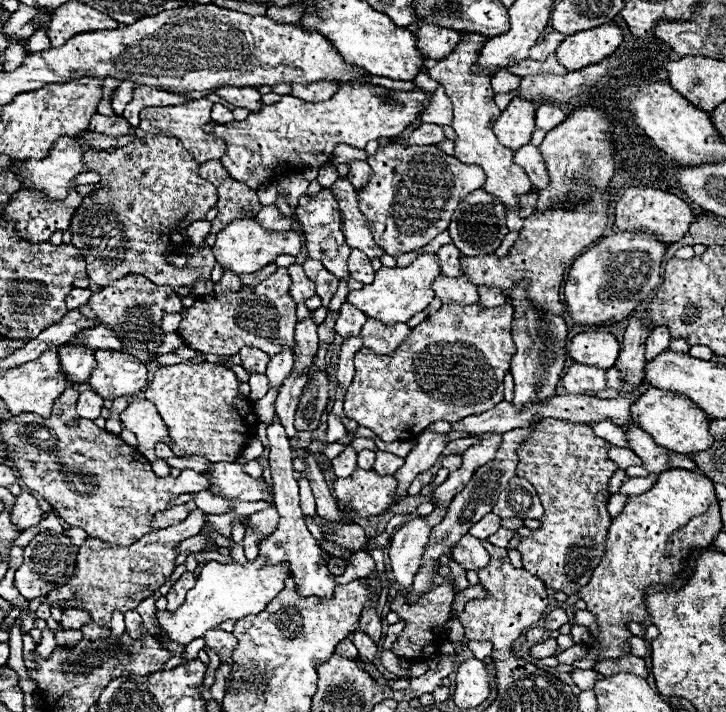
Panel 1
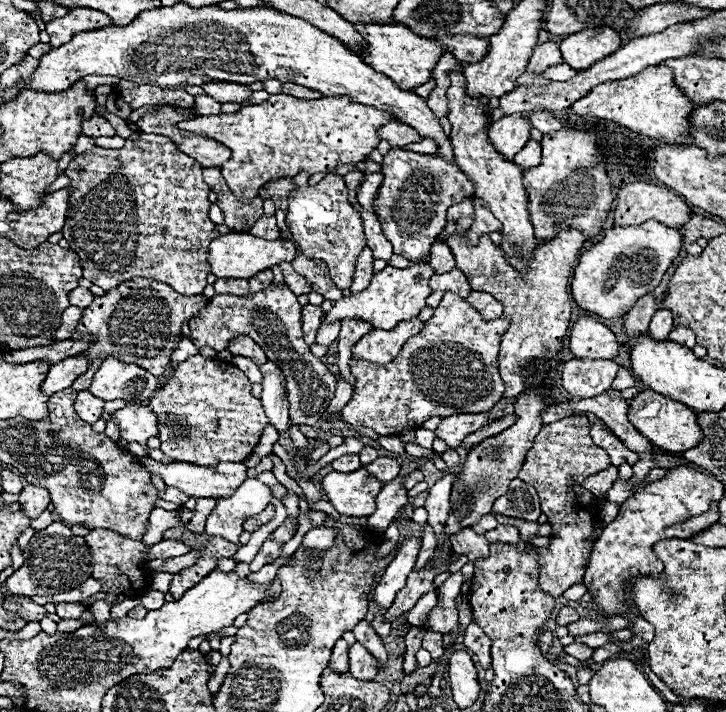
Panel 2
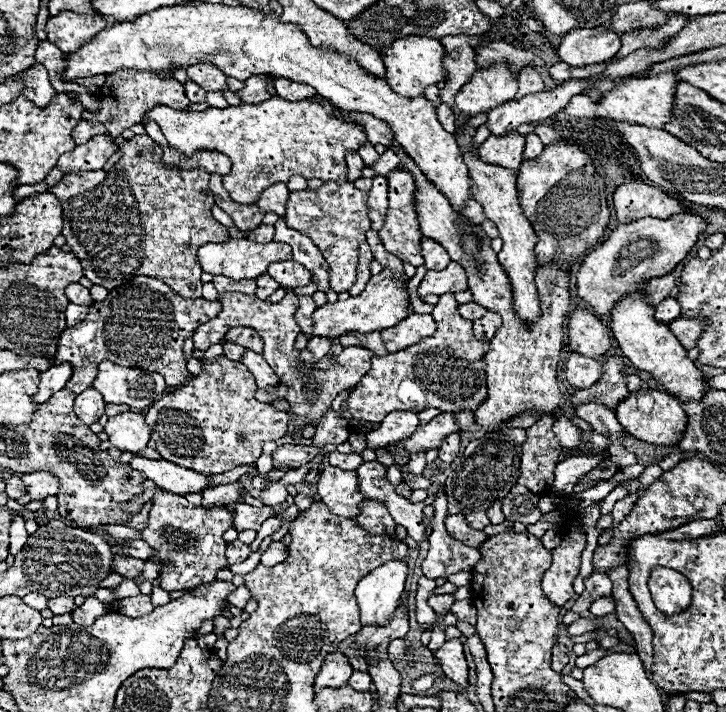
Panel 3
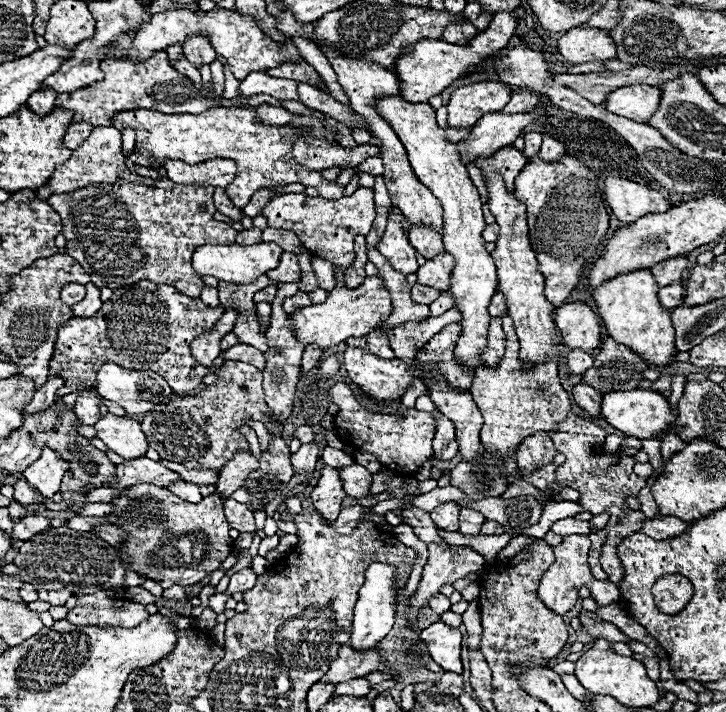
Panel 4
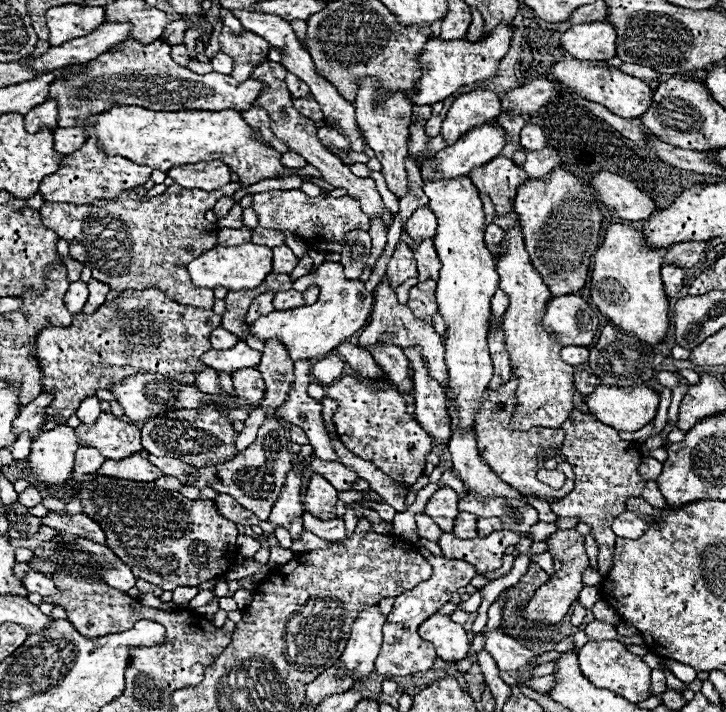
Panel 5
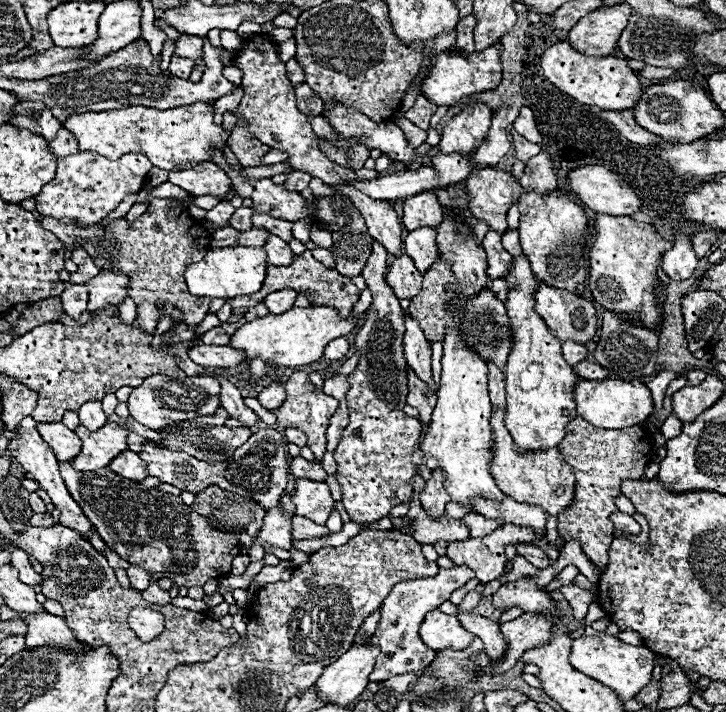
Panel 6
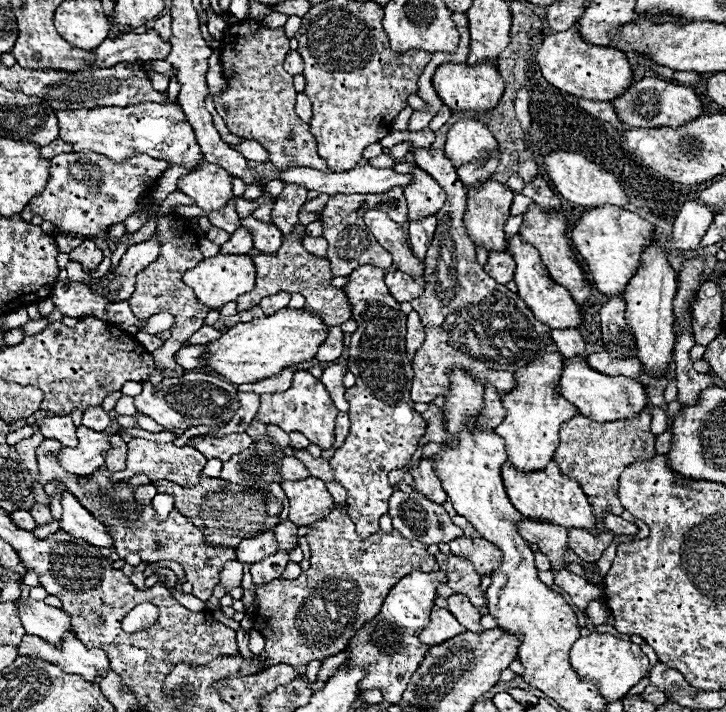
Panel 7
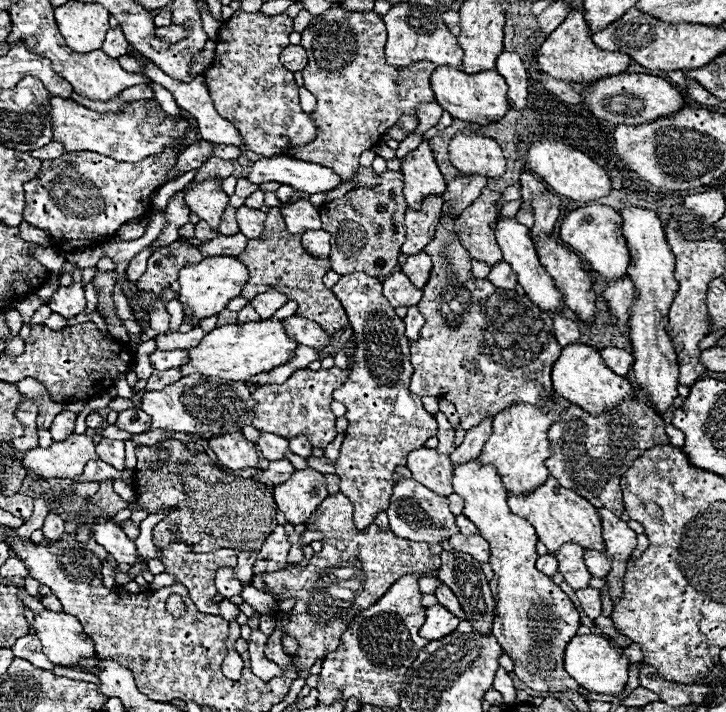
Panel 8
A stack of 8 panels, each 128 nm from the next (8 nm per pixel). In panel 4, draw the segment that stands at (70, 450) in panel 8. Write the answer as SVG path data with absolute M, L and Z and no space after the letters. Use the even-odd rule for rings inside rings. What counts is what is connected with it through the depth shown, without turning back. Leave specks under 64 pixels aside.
M106 414L106 416L102 416L102 420L98 420L98 422L94 424L94 428L96 428L96 438L100 438L110 450L114 450L114 452L116 452L120 458L124 458L124 460L134 460L136 456L144 456L146 450L148 450L146 436L144 436L144 432L140 430L140 422L134 420L134 418Z

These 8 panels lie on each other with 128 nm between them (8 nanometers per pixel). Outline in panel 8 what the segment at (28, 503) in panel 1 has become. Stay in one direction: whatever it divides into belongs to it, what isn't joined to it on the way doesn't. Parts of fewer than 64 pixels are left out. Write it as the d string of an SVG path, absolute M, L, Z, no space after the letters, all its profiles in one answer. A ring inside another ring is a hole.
M70 410L60 412L60 414L54 418L52 426L50 426L52 438L54 438L54 440L66 440L66 438L72 434L72 430L74 430L76 418L78 418L76 412L70 412Z

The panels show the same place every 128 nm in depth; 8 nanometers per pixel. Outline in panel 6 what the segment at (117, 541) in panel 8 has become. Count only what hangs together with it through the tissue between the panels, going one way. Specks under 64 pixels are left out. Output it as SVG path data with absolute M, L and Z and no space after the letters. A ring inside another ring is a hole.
M26 416L20 424L18 424L18 436L14 438L14 432L4 432L6 436L10 436L10 452L14 456L14 460L34 476L34 480L40 482L40 488L48 492L48 496L52 498L52 504L60 510L60 522L68 528L76 528L80 534L94 534L92 530L92 524L90 520L84 516L84 512L80 510L80 506L74 502L74 498L70 496L70 492L66 490L62 478L60 478L60 472L58 472L58 462L56 462L56 456L54 452L50 450L50 446L40 438L40 434L36 432L36 420L32 416Z

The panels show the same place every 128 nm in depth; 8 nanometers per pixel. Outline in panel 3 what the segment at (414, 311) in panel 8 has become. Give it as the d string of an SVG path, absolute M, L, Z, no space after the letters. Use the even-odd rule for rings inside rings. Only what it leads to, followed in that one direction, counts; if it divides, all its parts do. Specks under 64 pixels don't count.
M454 432L454 434L446 436L444 442L440 444L440 448L438 448L438 458L440 458L442 462L450 464L450 462L454 462L454 458L456 458L456 454L458 454L458 448L460 448L460 434Z

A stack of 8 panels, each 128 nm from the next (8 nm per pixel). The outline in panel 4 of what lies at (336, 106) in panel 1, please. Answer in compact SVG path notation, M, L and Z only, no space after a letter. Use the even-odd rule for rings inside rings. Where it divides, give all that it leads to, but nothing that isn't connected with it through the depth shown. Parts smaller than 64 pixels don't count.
M252 106L246 108L212 108L202 114L164 114L156 110L126 110L118 112L112 118L112 126L116 126L120 132L124 128L134 128L136 132L136 146L132 152L126 156L138 164L148 168L150 160L158 166L164 164L164 160L182 160L188 164L198 164L206 162L212 158L230 158L236 162L236 178L234 182L226 188L226 194L232 198L232 202L238 208L244 208L252 194L258 192L260 188L266 186L278 186L278 184L294 184L300 182L304 186L312 186L318 190L320 196L326 200L336 200L336 196L342 196L340 186L336 182L324 180L318 172L308 170L300 164L294 162L292 158L292 146L298 136L302 134L314 134L314 136L324 136L332 142L336 142L336 136L324 128L324 124L318 118L312 116L302 116L294 118L292 128L290 126L264 126L256 120L256 110Z

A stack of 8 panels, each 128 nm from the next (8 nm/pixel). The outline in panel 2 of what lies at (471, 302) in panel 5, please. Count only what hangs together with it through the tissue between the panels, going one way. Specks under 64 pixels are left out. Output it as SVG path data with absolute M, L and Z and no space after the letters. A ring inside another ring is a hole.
M180 2L146 10L128 26L106 26L80 32L68 44L54 48L40 58L34 80L30 80L26 88L60 92L88 74L118 76L138 84L160 84L160 88L184 88L186 84L200 86L204 80L252 84L276 78L280 82L306 86L324 96L348 96L356 104L390 112L398 122L414 128L422 138L434 140L438 144L438 158L454 162L454 148L424 98L414 92L400 92L392 80L372 70L358 54L350 52L344 44L320 32L316 26L266 6L222 10L214 4L192 8Z

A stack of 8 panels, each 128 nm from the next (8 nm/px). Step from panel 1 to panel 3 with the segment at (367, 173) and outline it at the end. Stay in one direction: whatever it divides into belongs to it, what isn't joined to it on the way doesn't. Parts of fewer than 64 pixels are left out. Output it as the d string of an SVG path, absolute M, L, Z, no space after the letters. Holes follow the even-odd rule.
M374 176L372 188L368 190L368 206L372 208L372 230L378 232L384 226L386 210L388 210L388 180L386 176Z

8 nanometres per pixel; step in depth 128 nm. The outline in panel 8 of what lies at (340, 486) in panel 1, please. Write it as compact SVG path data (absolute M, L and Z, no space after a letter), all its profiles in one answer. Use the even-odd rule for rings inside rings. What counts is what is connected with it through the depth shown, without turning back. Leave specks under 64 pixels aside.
M312 468L296 470L284 484L278 484L272 492L280 512L284 512L288 524L304 524L310 514L328 496L324 488L324 476Z

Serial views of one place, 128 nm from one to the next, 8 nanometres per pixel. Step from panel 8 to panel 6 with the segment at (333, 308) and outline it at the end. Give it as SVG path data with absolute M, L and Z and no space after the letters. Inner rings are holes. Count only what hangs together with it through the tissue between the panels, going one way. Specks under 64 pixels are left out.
M306 250L306 252L298 254L298 256L294 256L294 262L288 264L288 266L272 266L272 264L268 264L266 266L264 284L262 284L262 288L256 294L252 294L252 296L240 296L236 300L230 300L230 304L232 304L232 318L230 318L230 322L240 320L246 314L248 308L256 306L258 302L264 300L264 296L268 296L270 292L276 292L280 288L292 288L298 294L304 294L310 300L310 304L316 304L316 306L322 306L322 304L334 306L338 310L340 318L350 316L350 312L352 312L352 308L354 308L354 304L358 302L358 296L360 296L360 290L348 278L340 276L334 268L326 268L322 262L314 260L312 250Z

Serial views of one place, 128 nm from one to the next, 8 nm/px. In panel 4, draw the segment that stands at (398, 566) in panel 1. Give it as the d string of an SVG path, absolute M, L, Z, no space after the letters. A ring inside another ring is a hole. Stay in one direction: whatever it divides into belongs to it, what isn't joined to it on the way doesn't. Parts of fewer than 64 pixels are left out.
M374 562L368 566L366 582L360 588L360 598L354 608L354 628L350 634L350 644L358 652L372 650L392 630L396 620L396 606L394 606L396 590L392 588L392 584L394 584L394 566L380 564L380 562Z

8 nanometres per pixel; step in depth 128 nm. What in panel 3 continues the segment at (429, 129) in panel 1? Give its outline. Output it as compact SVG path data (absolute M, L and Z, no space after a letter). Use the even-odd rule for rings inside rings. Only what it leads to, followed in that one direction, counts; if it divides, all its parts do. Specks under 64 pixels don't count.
M314 94L312 100L316 100L318 104L322 104L324 110L330 112L332 116L336 116L336 118L340 118L340 120L346 120L346 122L352 122L352 124L358 124L358 126L364 130L364 134L368 136L368 142L370 142L370 144L384 144L384 146L390 144L390 140L392 140L392 130L390 130L388 124L384 124L384 122L378 120L376 116L372 116L372 114L358 114L358 112L354 112L354 114L352 114L352 112L342 112L342 110L334 108L328 100L324 100L324 98L318 96L318 94Z

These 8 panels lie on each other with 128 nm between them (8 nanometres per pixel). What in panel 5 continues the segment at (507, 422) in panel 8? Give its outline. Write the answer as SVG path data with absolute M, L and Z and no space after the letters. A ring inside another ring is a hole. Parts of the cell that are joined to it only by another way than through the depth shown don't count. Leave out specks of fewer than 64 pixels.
M518 224L506 232L504 242L506 242L504 250L496 256L496 272L500 276L498 280L500 290L504 290L510 296L510 306L502 314L502 322L506 350L510 356L510 368L512 374L518 378L516 410L510 426L516 430L530 430L534 426L560 428L560 424L566 422L574 410L572 404L572 396L576 392L572 384L574 366L560 360L562 344L542 328L544 308L550 298L550 290L544 286L542 276L530 264L530 256L524 250L522 232Z

